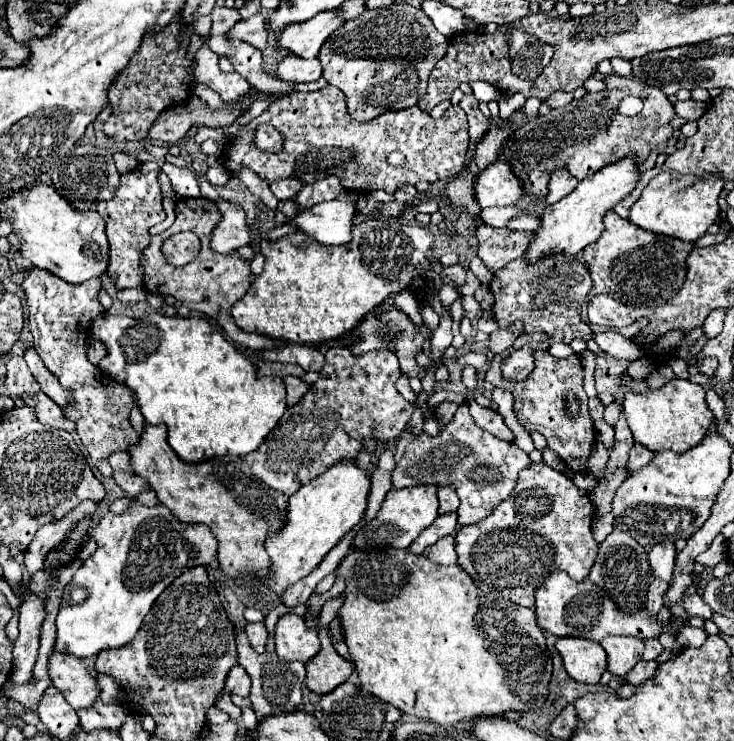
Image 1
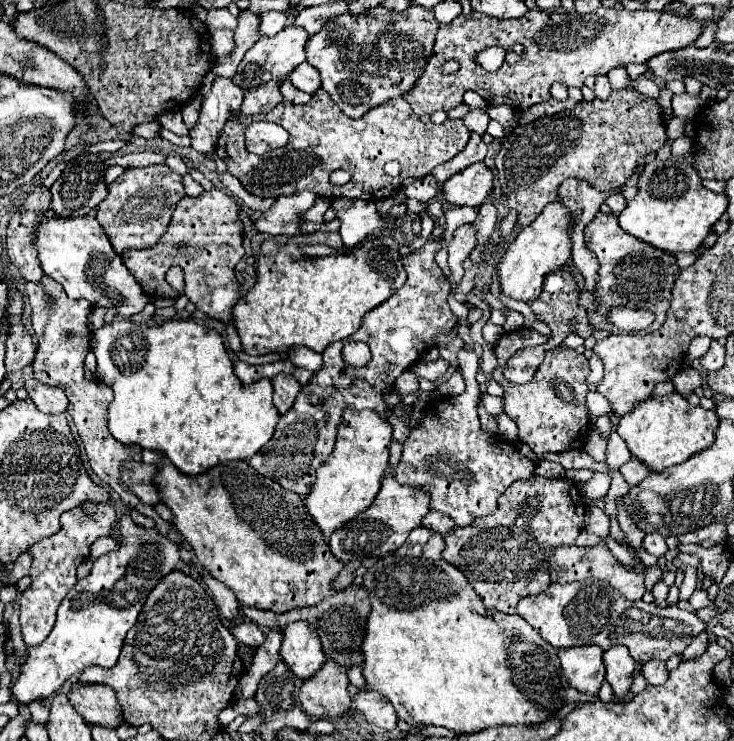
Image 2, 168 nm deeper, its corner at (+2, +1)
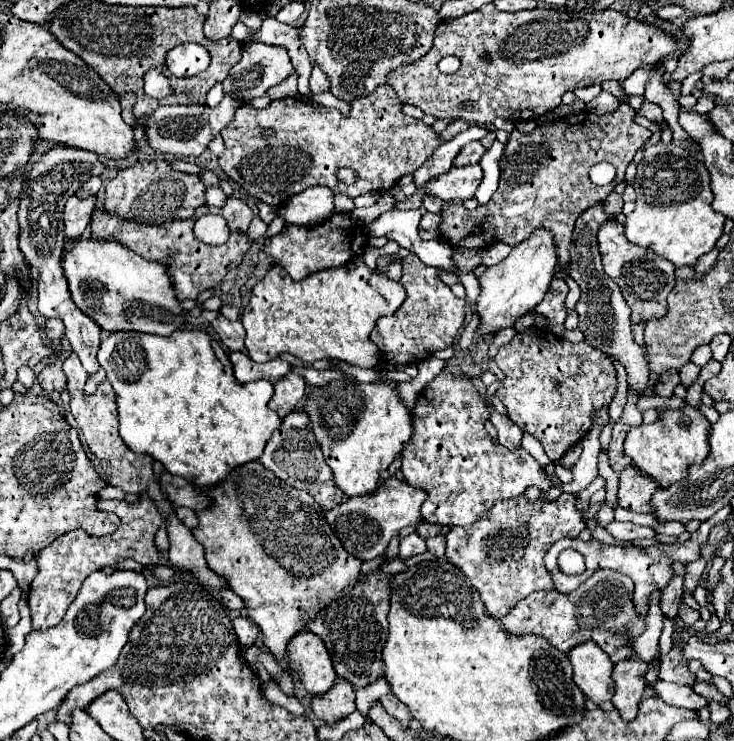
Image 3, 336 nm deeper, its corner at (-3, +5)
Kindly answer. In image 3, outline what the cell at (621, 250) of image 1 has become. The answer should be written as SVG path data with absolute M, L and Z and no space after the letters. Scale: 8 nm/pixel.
M608 219L600 227L598 247L602 253L602 263L604 263L606 275L618 283L628 307L632 309L630 321L636 325L636 323L648 323L652 319L664 317L666 309L668 309L668 303L666 303L668 293L674 289L676 265L646 247L630 243L624 235L624 225L618 223L616 219Z

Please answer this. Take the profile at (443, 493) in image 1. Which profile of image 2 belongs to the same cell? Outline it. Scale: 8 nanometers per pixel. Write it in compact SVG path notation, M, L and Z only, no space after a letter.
M437 511L427 513L427 517L421 521L421 525L423 525L423 527L429 527L431 531L441 533L441 535L445 535L445 533L449 533L449 531L455 529L453 519L447 517L447 515L443 515L443 513L437 513Z

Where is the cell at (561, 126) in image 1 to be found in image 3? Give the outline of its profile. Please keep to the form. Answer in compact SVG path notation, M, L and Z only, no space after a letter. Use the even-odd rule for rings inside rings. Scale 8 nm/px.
M620 103L620 107L612 113L606 115L596 115L594 111L582 111L578 115L568 115L562 119L554 119L546 125L538 125L530 133L522 131L512 131L510 139L506 143L506 151L500 159L500 185L492 199L486 205L476 207L474 211L466 211L462 205L448 205L442 211L442 225L438 227L440 235L450 241L454 247L482 247L482 245L492 245L496 241L504 241L508 245L518 245L520 241L528 239L536 227L546 227L554 233L554 243L558 251L558 267L556 267L556 277L562 277L558 271L568 263L568 245L572 239L572 229L574 229L574 219L590 207L590 203L604 201L612 187L616 187L626 173L626 167L632 163L636 151L648 143L652 133L644 127L640 127L634 117L636 109L628 103ZM596 163L612 163L616 167L616 179L608 185L594 185L588 177L590 167Z

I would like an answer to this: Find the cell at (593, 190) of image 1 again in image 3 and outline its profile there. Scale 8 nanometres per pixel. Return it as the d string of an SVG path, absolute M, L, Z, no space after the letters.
M538 227L526 241L512 247L510 255L502 259L498 265L488 267L480 277L480 297L478 297L478 315L482 327L478 329L480 337L488 337L488 333L496 333L502 327L512 327L514 321L528 311L532 311L546 295L550 281L554 277L558 265L554 235L544 227Z

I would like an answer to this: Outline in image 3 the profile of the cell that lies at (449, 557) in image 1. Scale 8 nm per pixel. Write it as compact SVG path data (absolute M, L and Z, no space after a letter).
M442 533L436 535L436 537L430 537L426 543L428 543L428 551L432 555L436 555L436 557L444 555L444 551L446 551L446 537Z

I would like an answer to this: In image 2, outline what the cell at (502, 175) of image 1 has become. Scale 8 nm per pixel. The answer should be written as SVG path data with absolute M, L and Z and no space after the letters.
M473 163L449 177L443 185L443 199L455 207L479 207L493 189L493 173L485 163Z

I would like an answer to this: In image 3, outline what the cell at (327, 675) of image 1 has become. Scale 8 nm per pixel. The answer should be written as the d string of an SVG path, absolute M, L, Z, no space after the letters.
M338 677L338 681L324 695L316 695L310 699L310 709L318 719L332 725L338 719L356 711L354 699L354 687L346 683L346 679Z

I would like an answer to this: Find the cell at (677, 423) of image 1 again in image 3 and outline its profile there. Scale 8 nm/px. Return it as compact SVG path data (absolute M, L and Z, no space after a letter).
M692 405L684 409L666 409L660 413L656 423L630 427L624 441L624 453L632 457L632 465L636 465L642 473L650 475L660 487L676 483L686 477L686 469L692 463L702 463L710 453L710 421L704 413Z

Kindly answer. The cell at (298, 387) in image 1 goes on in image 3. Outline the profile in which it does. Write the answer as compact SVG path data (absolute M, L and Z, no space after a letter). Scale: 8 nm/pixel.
M288 373L274 385L274 397L270 399L268 407L276 411L280 417L286 417L288 413L294 411L296 403L302 399L304 389L306 389L306 381L302 379L302 375Z

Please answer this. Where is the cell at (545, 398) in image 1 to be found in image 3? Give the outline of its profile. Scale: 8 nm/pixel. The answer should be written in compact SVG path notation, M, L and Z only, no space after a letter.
M530 327L522 333L516 333L514 339L510 343L502 345L498 351L502 351L502 355L500 357L496 355L494 359L506 377L500 385L500 389L496 391L496 395L504 403L508 417L520 429L534 435L542 443L546 455L550 459L558 461L572 445L576 445L578 441L584 439L584 435L590 429L590 417L594 415L596 407L610 405L610 401L616 393L616 369L614 369L612 361L602 351L594 349L592 345L588 345L588 343L574 345L566 339L560 339L550 329L544 329L544 327Z

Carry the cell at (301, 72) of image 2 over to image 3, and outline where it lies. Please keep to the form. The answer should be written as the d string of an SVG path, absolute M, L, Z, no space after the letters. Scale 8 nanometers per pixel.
M312 67L312 75L310 75L310 91L316 95L316 93L324 93L328 91L330 83L328 83L328 77L322 73L320 67Z

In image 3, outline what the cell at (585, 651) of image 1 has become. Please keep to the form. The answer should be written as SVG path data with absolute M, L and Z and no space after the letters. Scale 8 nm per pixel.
M582 643L568 653L574 667L574 683L594 703L610 701L614 695L610 657L596 643Z

